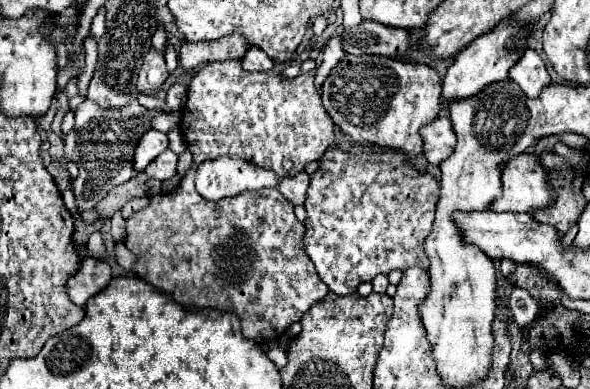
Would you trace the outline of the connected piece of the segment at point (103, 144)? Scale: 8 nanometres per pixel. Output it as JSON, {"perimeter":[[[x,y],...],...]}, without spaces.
{"perimeter":[[[85,99],[75,111],[75,127],[63,137],[63,159],[73,161],[79,167],[79,177],[73,181],[75,201],[81,213],[91,211],[109,189],[127,183],[137,175],[133,167],[133,155],[139,139],[151,129],[151,119],[163,113],[157,109],[141,107],[131,99],[129,107],[123,109],[101,109],[99,105]]]}

